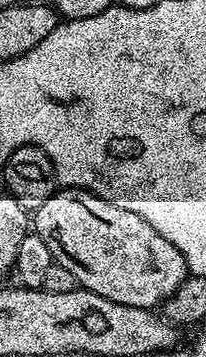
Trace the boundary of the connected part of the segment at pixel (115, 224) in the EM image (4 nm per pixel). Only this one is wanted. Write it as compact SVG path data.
M59 188L51 197L44 199L40 208L33 210L32 229L41 235L44 243L48 243L48 251L52 251L54 261L76 275L81 288L104 295L104 299L112 299L112 303L154 309L172 296L188 275L184 255L180 255L176 246L168 243L156 227L140 219L136 211L124 211L124 207L116 207L116 203L108 203L108 199L100 199L88 189Z

